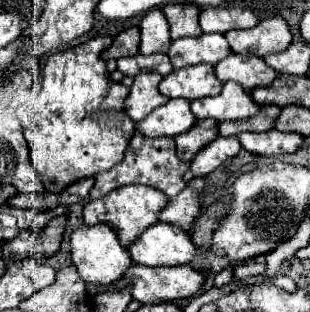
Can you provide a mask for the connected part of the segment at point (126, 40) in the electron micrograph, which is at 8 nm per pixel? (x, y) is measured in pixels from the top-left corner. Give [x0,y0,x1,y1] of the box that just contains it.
[102,27,140,59]

